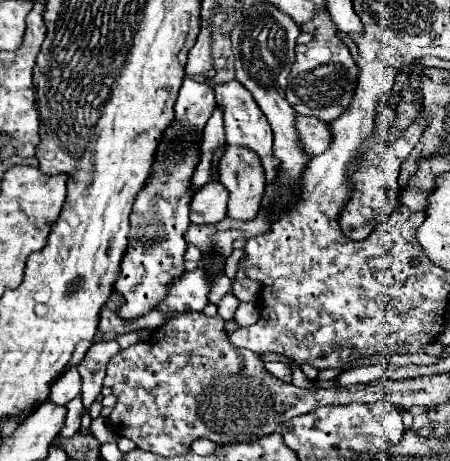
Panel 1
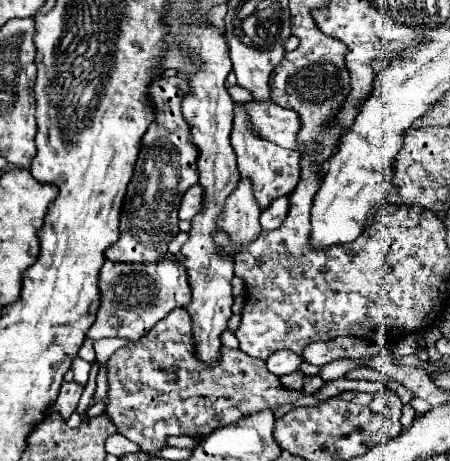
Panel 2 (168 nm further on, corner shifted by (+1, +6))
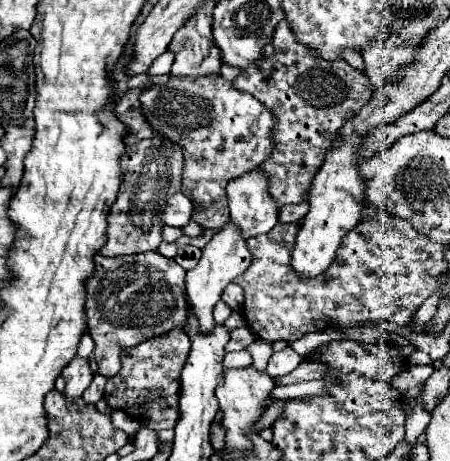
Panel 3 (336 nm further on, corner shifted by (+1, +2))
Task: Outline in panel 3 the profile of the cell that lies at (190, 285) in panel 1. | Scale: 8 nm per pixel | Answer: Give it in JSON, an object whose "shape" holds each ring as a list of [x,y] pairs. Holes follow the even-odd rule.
{"shape":[[[156,251],[112,259],[96,253],[94,265],[94,273],[86,281],[84,309],[88,317],[88,331],[96,343],[94,357],[98,363],[98,373],[110,378],[120,371],[122,349],[188,325],[188,303],[184,289],[186,271],[174,259],[162,257]]]}

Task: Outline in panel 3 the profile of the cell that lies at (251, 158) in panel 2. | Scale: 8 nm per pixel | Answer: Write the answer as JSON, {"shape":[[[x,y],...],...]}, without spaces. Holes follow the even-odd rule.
{"shape":[[[260,169],[230,181],[226,193],[230,219],[242,237],[250,239],[268,233],[278,223],[278,209],[268,195],[268,177]]]}

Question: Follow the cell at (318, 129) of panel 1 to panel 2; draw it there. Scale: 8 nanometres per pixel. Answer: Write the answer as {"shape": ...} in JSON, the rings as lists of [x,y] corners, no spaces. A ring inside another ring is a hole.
{"shape":[[[252,101],[252,103],[246,103],[246,109],[254,125],[254,131],[260,137],[286,149],[298,149],[300,117],[294,109],[278,107],[272,101],[266,101],[266,103]]]}

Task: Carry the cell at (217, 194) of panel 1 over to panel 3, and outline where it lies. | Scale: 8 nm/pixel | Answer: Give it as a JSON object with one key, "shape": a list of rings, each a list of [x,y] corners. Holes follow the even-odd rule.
{"shape":[[[182,193],[172,195],[162,209],[164,223],[172,225],[172,227],[184,227],[184,223],[188,223],[190,215],[192,215],[192,213],[188,213],[188,205],[192,205],[192,203],[186,195],[182,195]]]}

